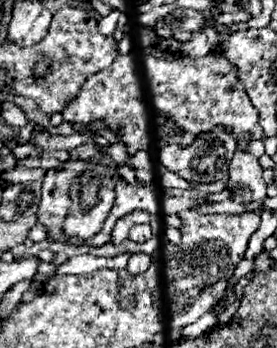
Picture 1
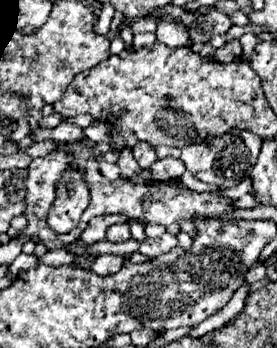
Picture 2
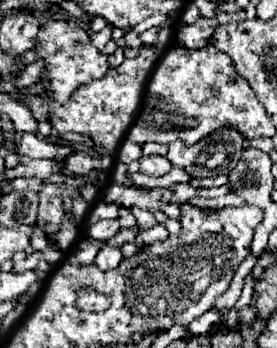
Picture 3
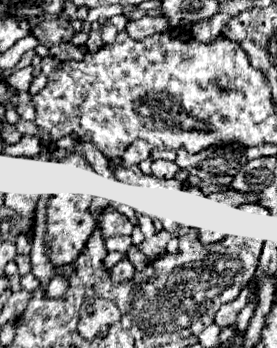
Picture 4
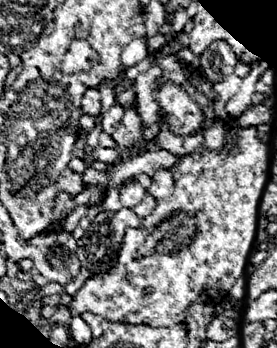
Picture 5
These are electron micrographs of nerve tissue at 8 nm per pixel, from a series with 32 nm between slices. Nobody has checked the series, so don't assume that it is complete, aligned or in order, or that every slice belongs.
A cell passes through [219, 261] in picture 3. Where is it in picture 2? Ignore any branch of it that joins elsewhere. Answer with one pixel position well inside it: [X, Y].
[53, 308]

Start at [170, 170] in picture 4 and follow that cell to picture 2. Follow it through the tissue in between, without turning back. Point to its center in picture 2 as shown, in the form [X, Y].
[167, 169]

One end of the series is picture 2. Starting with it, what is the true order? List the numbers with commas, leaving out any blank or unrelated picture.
2, 1, 3, 5, 4

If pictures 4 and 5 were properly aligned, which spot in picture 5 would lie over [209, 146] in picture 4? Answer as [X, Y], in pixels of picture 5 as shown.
[119, 244]

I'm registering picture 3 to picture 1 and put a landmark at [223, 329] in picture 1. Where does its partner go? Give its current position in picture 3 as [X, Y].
[233, 322]

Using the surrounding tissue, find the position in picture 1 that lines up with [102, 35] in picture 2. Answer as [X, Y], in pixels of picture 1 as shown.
[111, 35]

